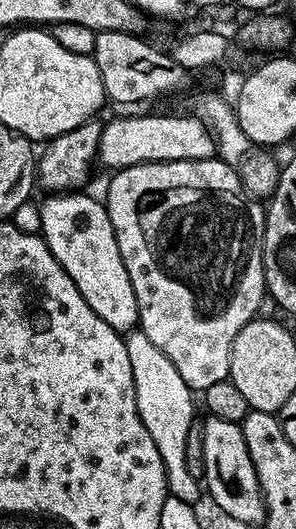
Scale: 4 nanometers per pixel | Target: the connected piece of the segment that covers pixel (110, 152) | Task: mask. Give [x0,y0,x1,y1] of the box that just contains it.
[99,113,216,171]

